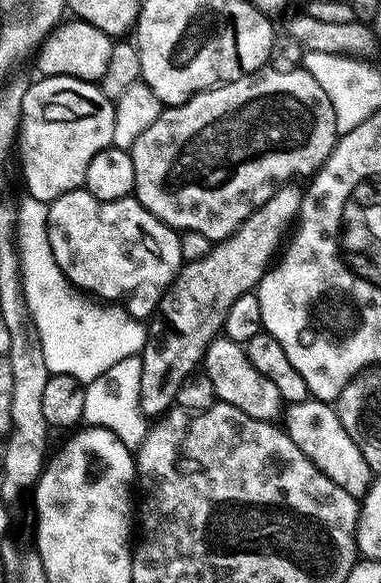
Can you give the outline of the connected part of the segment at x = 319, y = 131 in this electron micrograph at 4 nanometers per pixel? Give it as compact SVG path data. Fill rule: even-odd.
M266 67L262 71L253 72L250 76L244 76L226 84L218 84L217 87L208 88L205 92L196 92L182 104L162 107L159 118L155 118L155 122L151 122L151 126L147 126L147 130L143 130L139 138L135 138L131 149L135 162L135 186L133 187L135 198L167 227L181 232L198 232L210 242L226 240L256 208L263 206L263 202L267 202L267 198L271 198L271 194L275 194L275 190L282 184L288 184L297 178L293 176L312 177L313 173L319 171L325 164L325 159L336 146L339 135L335 126L335 109L331 106L331 98L327 98L323 86L319 86L319 82L315 82L315 78L311 78L311 74L307 74L304 67L273 67Z

